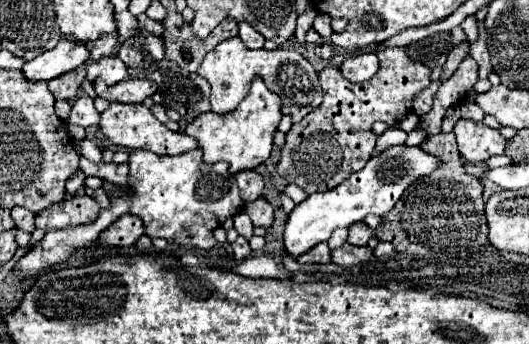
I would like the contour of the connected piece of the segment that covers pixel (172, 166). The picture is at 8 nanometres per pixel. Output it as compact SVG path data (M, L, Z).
M138 149L130 153L128 165L128 185L136 191L130 213L144 221L148 237L166 237L178 245L210 249L216 245L212 229L244 209L238 183L230 175L228 163L218 161L208 165L200 149L174 157Z

